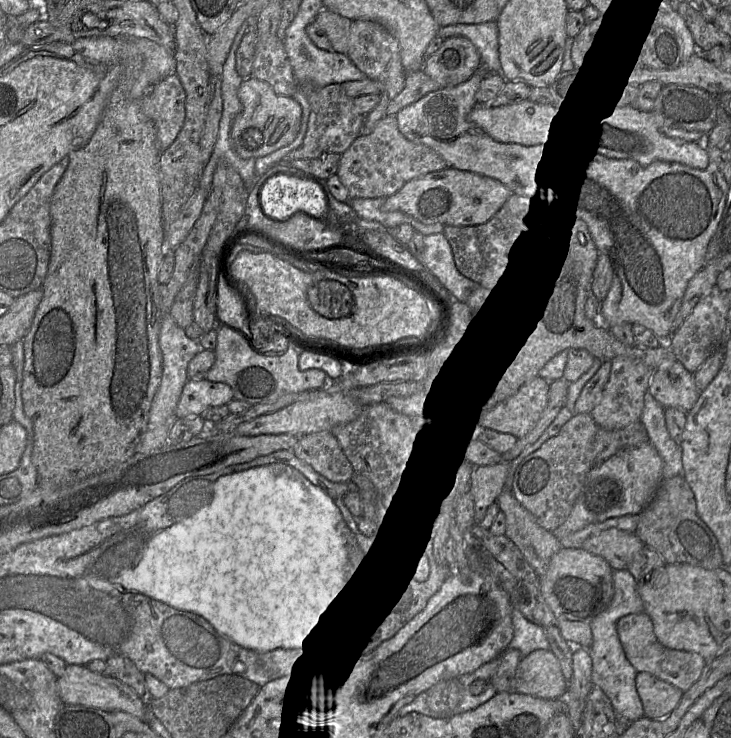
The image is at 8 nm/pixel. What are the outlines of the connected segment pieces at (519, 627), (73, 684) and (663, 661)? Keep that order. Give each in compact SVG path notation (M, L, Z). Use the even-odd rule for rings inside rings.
M512 610L513 637L507 649L516 649L522 656L535 650L550 648L544 628L528 621L520 612Z
M67 664L64 673L57 677L57 685L64 704L81 704L106 711L122 711L143 720L149 715L148 699L120 680L93 672L86 665Z
M645 612L628 614L620 618L617 633L627 659L638 672L649 672L684 692L700 678L707 663L707 660L698 653L662 645L654 633L651 618Z

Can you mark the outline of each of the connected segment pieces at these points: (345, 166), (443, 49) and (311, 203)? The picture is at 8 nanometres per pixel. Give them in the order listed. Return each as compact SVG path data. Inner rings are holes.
M396 114L381 119L368 135L359 135L341 154L336 175L348 190L350 199L387 198L408 181L430 172L448 168L432 148L409 141L399 131Z
M454 36L445 39L434 54L425 57L421 71L438 82L442 88L446 88L469 80L480 66L481 56L476 46L465 37Z
M286 173L273 175L259 193L262 211L275 221L285 221L298 212L326 221L327 197L318 181L326 180Z

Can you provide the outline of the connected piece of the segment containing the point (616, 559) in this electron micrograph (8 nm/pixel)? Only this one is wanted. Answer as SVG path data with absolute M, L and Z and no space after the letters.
M616 528L601 531L587 538L581 548L602 557L612 570L627 569L633 556L646 546L636 533Z

